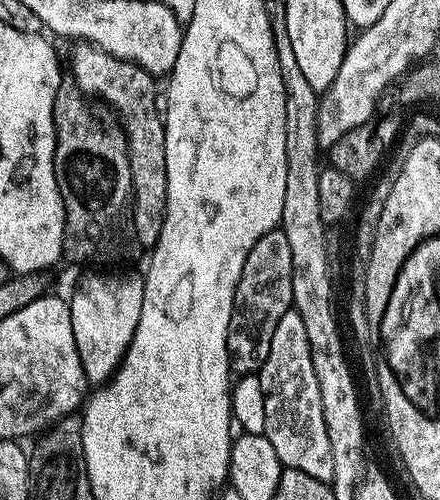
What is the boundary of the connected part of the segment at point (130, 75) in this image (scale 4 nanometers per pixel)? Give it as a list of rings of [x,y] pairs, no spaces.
[[[80,41],[74,42],[72,44],[73,52],[69,55],[69,67],[67,63],[67,71],[73,74],[72,82],[75,84],[78,91],[81,92],[82,96],[90,97],[89,95],[94,95],[97,99],[102,99],[109,107],[114,107],[117,110],[117,115],[121,118],[121,123],[119,122],[120,130],[123,132],[125,137],[125,145],[129,149],[129,168],[131,169],[131,185],[133,186],[133,202],[131,207],[131,218],[133,220],[133,235],[137,238],[138,248],[141,249],[152,249],[157,243],[157,238],[159,233],[163,229],[163,221],[165,220],[165,206],[167,205],[167,173],[165,172],[165,120],[163,118],[162,112],[159,110],[159,87],[155,84],[154,76],[150,75],[149,72],[142,69],[138,63],[132,63],[129,59],[120,59],[115,57],[111,53],[107,53],[103,49],[93,46],[91,43],[82,43]]]

